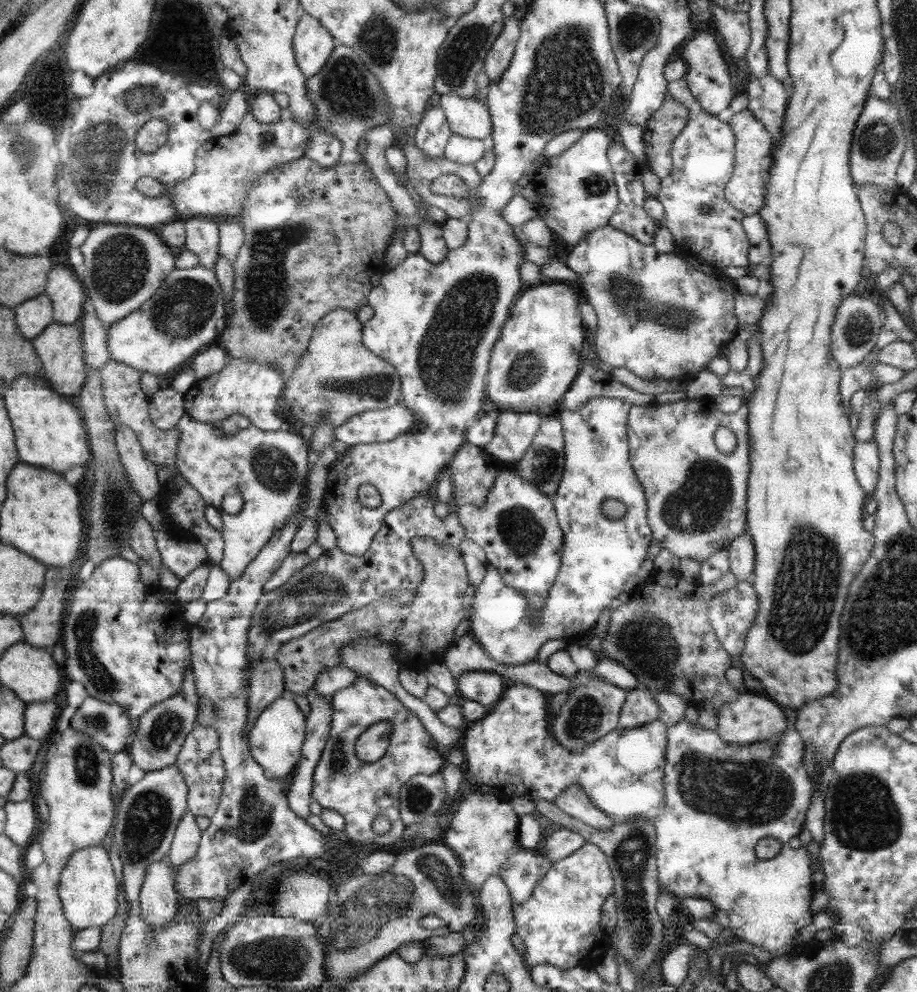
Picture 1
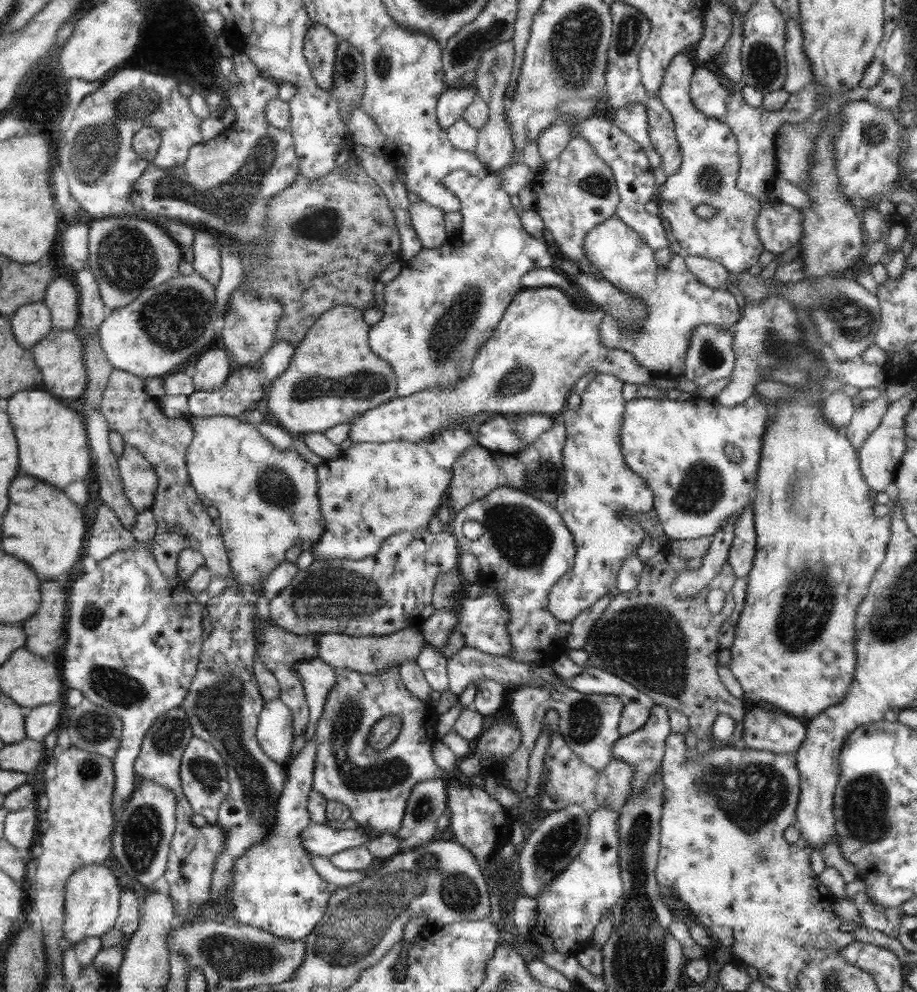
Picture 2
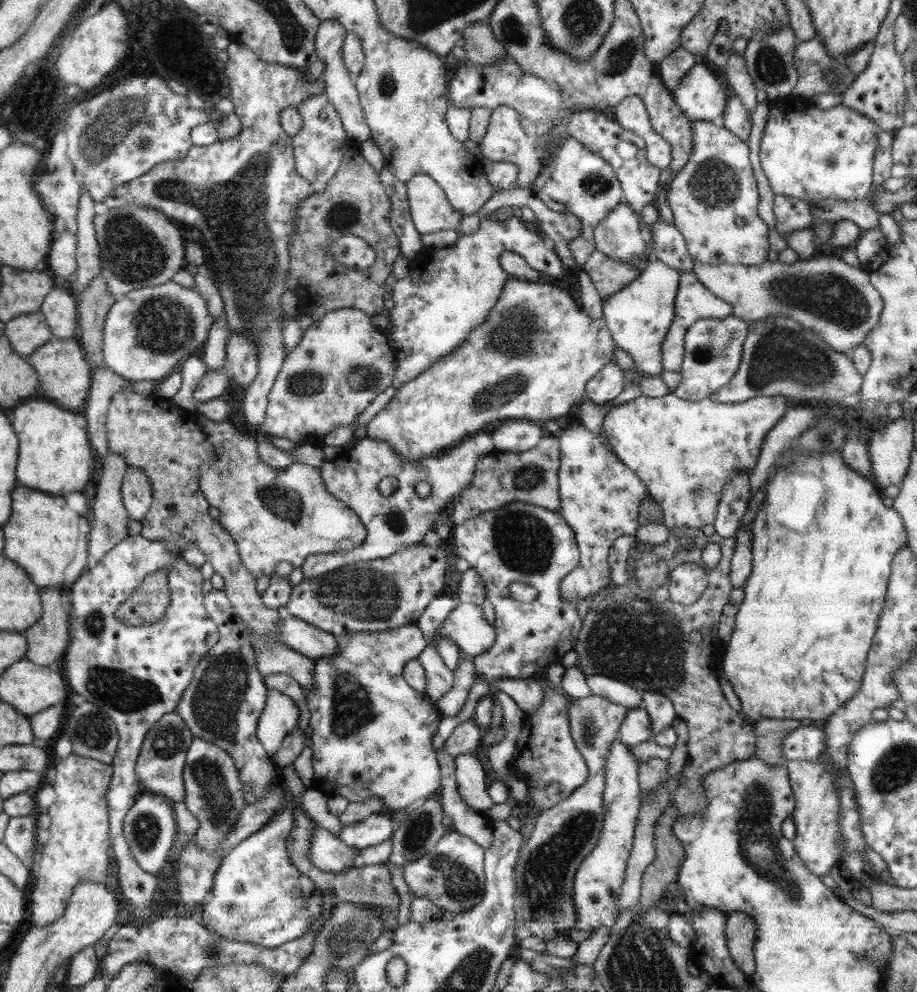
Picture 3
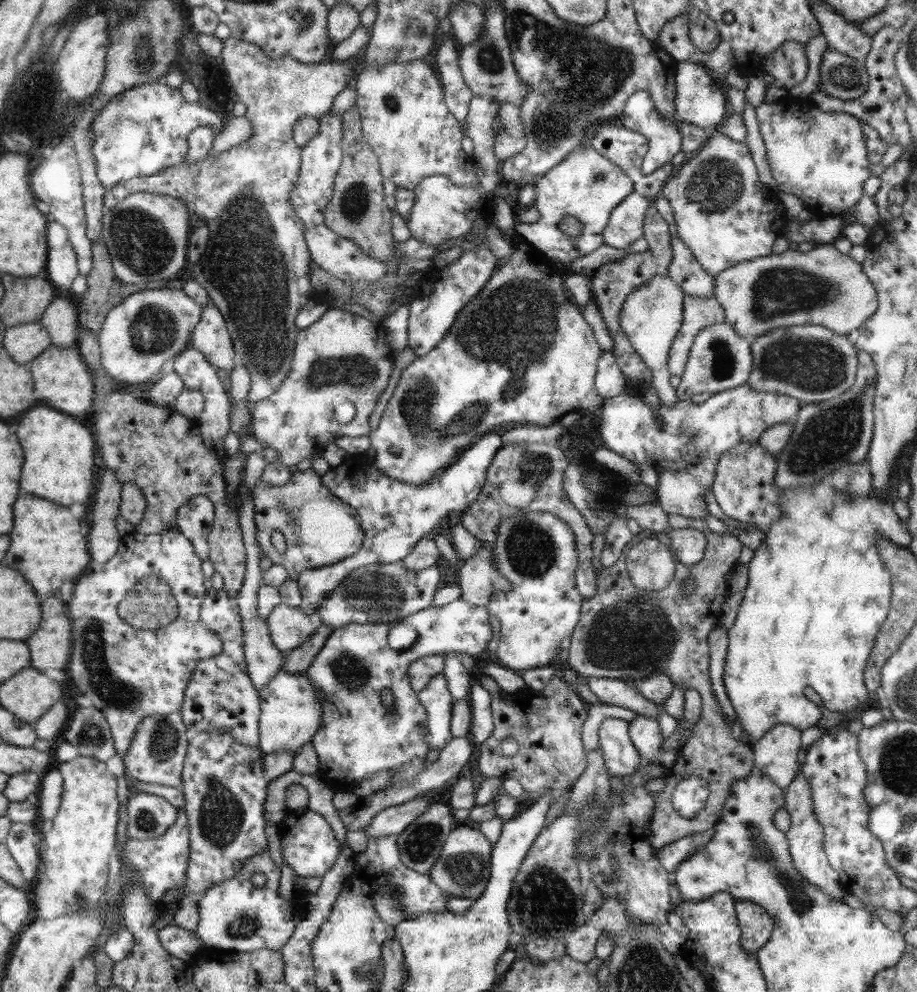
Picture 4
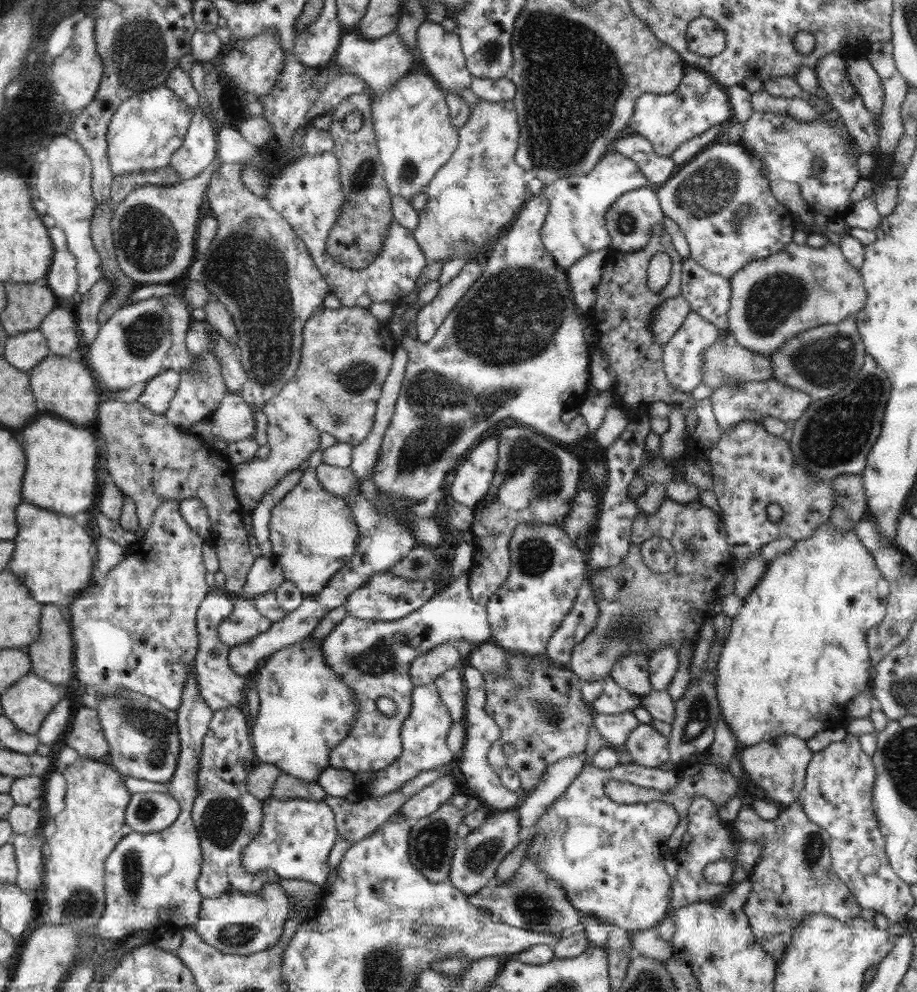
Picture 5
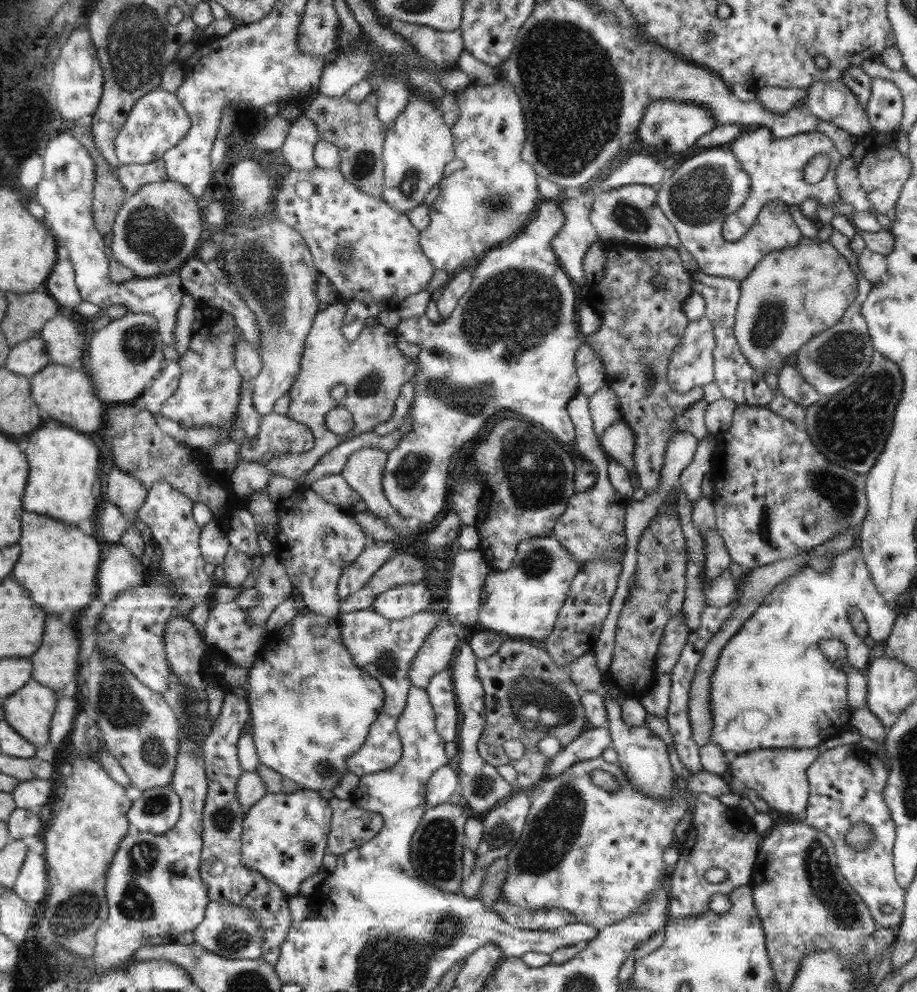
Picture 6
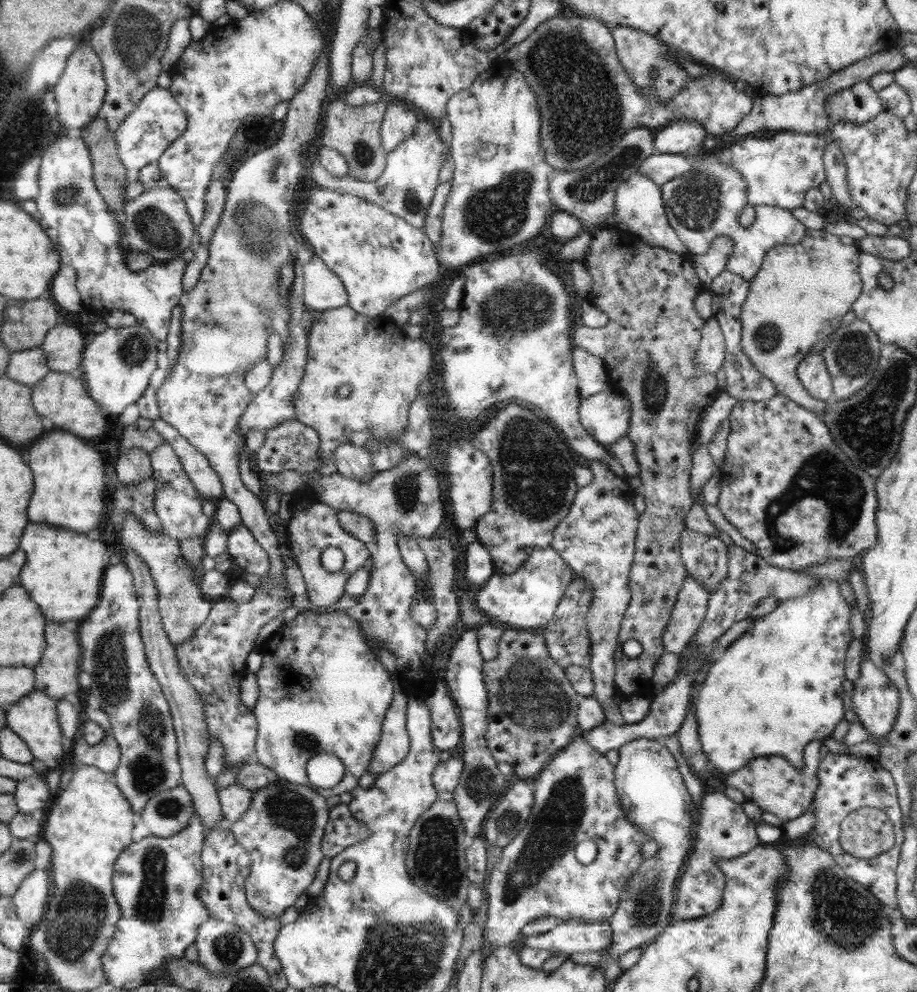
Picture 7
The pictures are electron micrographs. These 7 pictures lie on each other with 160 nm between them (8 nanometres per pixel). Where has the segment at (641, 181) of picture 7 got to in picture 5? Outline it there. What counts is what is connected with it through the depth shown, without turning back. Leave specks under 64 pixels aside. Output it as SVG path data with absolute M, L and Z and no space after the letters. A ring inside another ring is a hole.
M640 187L620 195L620 198L606 211L606 226L611 236L610 249L622 253L633 253L647 245L651 232L656 225L663 226L665 214L661 209L659 198L652 188Z

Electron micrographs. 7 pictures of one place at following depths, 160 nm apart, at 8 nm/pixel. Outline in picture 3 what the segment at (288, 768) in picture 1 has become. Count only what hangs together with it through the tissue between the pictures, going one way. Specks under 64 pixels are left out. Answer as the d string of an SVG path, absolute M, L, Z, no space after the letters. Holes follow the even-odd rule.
M268 689L266 706L258 719L257 737L268 756L272 756L288 736L298 727L300 711L290 696Z

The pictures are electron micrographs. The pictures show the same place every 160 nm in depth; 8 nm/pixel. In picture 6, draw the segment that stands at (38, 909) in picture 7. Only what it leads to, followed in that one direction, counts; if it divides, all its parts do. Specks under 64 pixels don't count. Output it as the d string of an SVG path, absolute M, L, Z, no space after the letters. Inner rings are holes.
M29 851L22 863L13 891L31 906L33 911L48 890L47 866L43 855Z

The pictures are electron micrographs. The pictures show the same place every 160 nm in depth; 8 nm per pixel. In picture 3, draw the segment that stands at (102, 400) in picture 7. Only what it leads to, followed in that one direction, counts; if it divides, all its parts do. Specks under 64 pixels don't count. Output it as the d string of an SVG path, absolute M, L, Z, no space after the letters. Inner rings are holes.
M170 280L153 287L127 292L110 308L103 330L104 364L128 381L154 380L160 382L177 370L184 360L206 342L212 316L206 301L195 287L185 287Z

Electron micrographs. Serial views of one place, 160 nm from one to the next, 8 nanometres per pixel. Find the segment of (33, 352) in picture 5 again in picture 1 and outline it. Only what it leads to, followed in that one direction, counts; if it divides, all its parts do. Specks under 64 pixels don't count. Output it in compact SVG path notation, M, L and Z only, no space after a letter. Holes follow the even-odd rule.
M45 292L34 298L31 297L13 311L20 334L29 341L38 337L55 321L52 302Z

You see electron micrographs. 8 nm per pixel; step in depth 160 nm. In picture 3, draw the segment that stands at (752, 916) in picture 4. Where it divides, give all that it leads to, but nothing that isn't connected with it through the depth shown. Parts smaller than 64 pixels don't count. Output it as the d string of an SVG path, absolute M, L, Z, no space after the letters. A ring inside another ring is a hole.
M746 913L728 914L725 935L730 956L735 964L750 976L755 970L753 946L757 927L754 919Z

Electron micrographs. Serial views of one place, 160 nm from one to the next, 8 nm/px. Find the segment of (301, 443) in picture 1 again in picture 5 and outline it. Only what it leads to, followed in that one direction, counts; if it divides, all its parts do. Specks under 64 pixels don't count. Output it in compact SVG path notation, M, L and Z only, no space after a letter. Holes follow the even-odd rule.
M306 465L300 482L272 510L271 559L283 570L285 580L312 597L356 552L360 535L351 508L342 497L329 493L316 478L315 468Z

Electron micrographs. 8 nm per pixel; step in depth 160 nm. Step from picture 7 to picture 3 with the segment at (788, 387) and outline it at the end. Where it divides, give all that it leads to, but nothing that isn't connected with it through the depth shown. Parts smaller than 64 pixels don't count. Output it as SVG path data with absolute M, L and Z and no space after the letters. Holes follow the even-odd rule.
M819 251L812 258L798 260L793 264L782 263L779 260L766 260L762 264L752 266L728 263L702 264L694 261L693 273L712 294L728 302L732 308L731 315L742 320L744 324L756 324L758 320L769 316L786 316L816 332L828 347L845 354L864 343L868 332L876 327L883 310L881 295L872 286L866 270L848 265L840 254L834 251L829 254Z

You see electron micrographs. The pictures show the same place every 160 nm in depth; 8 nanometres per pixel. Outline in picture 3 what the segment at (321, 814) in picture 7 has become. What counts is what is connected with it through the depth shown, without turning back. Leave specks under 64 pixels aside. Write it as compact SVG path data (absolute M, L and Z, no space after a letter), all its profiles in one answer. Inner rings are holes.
M313 820L313 836L310 837L310 849L308 849L308 860L312 861L312 864L323 870L324 872L342 872L346 869L356 866L355 860L356 854L352 852L352 847L346 846L344 842L341 842L334 833L327 829L320 828Z

